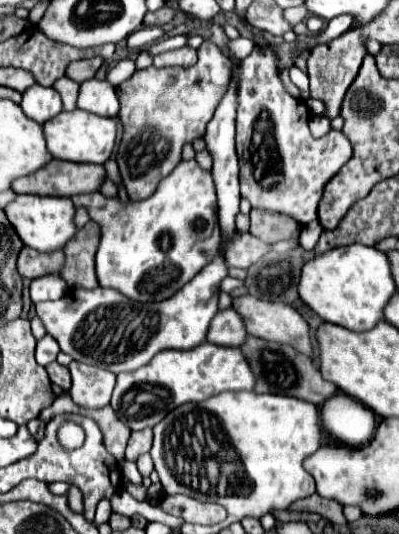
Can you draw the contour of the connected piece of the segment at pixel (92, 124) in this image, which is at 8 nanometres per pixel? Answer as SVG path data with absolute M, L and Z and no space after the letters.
M84 110L60 112L52 120L46 120L42 124L42 130L44 130L48 152L58 160L70 160L70 162L104 164L110 158L116 142L116 122L112 118L104 118Z

